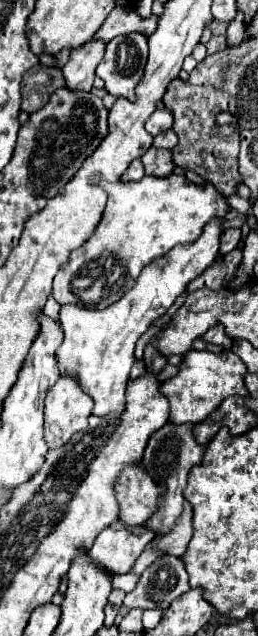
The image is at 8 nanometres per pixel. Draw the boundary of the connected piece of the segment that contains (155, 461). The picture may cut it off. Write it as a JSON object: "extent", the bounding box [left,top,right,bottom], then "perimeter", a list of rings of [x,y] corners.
{"extent":[143,422,205,536],"perimeter":[[[167,422],[167,426],[163,426],[161,430],[157,430],[149,442],[147,442],[147,448],[145,448],[145,454],[143,454],[143,464],[147,468],[147,472],[151,474],[151,478],[157,482],[157,484],[163,484],[167,490],[165,490],[165,496],[163,496],[163,504],[161,508],[157,510],[157,514],[153,514],[153,518],[145,524],[147,530],[155,532],[155,536],[161,536],[161,534],[167,534],[173,526],[175,526],[175,520],[177,516],[181,514],[181,506],[185,502],[183,498],[183,490],[187,486],[187,474],[189,470],[201,462],[203,454],[205,454],[205,448],[197,444],[197,440],[193,438],[193,424],[183,424],[183,426],[177,426],[177,424],[171,424]]]}

